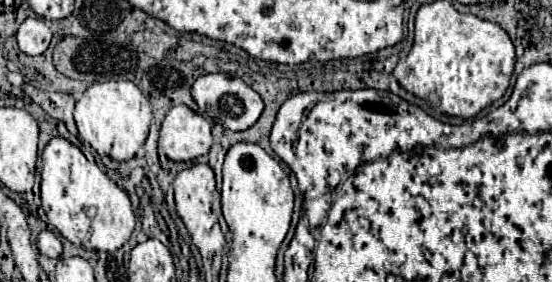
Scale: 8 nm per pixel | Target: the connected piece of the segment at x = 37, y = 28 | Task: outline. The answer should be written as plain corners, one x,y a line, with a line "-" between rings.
28,17
18,27
16,39
18,39
18,47
20,47
22,53
26,53
26,55
42,55
48,49
50,41
52,41
52,31
50,31
50,27
46,25
44,19

